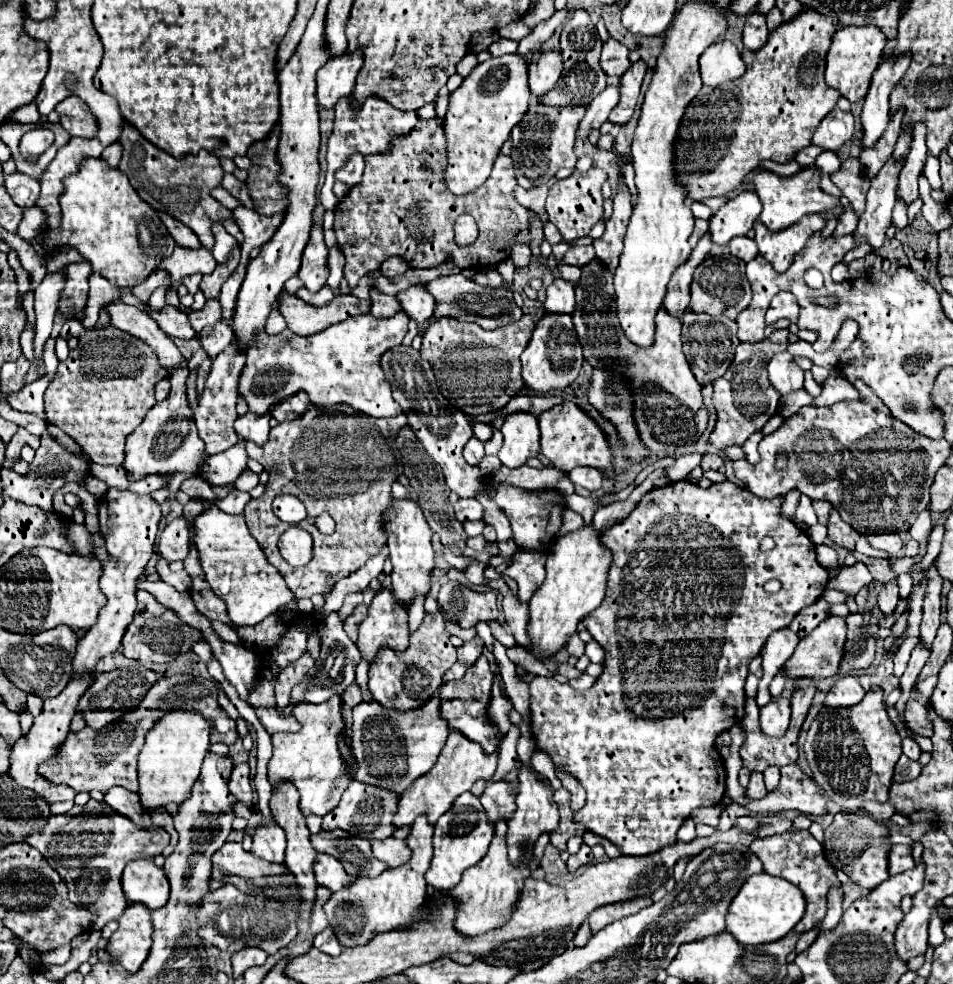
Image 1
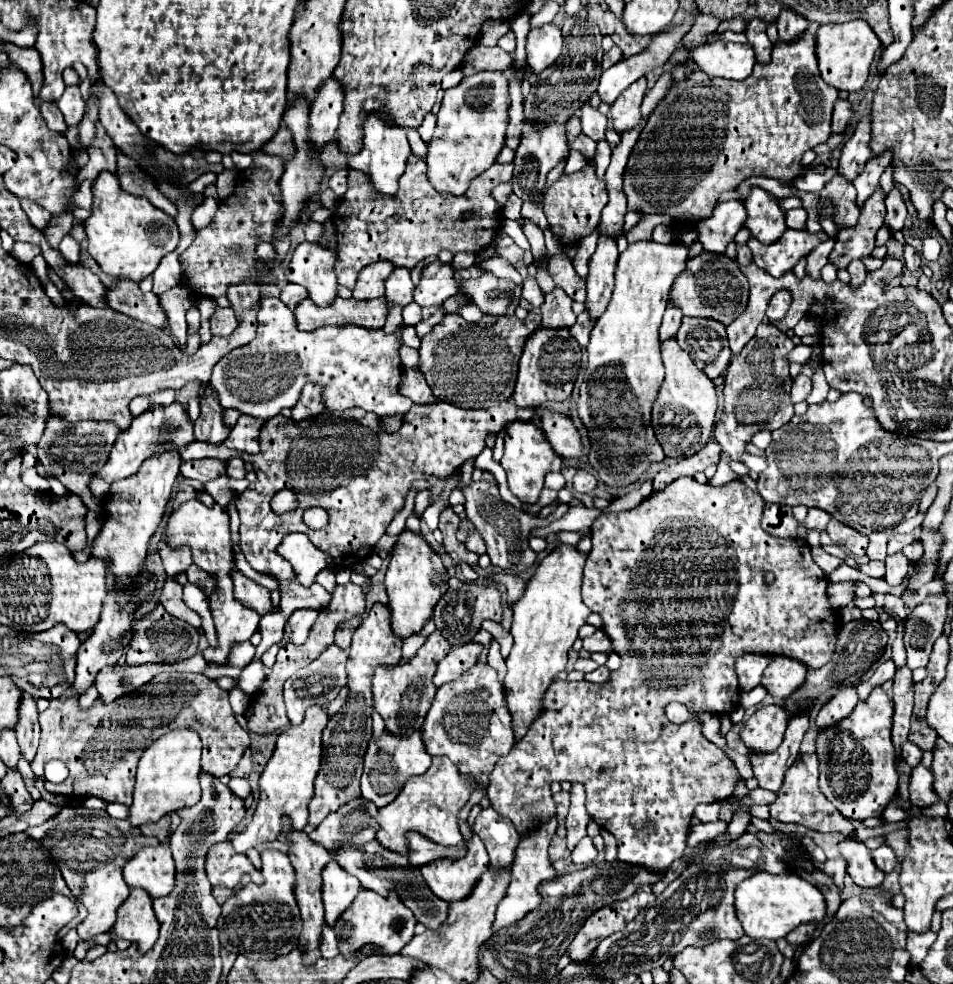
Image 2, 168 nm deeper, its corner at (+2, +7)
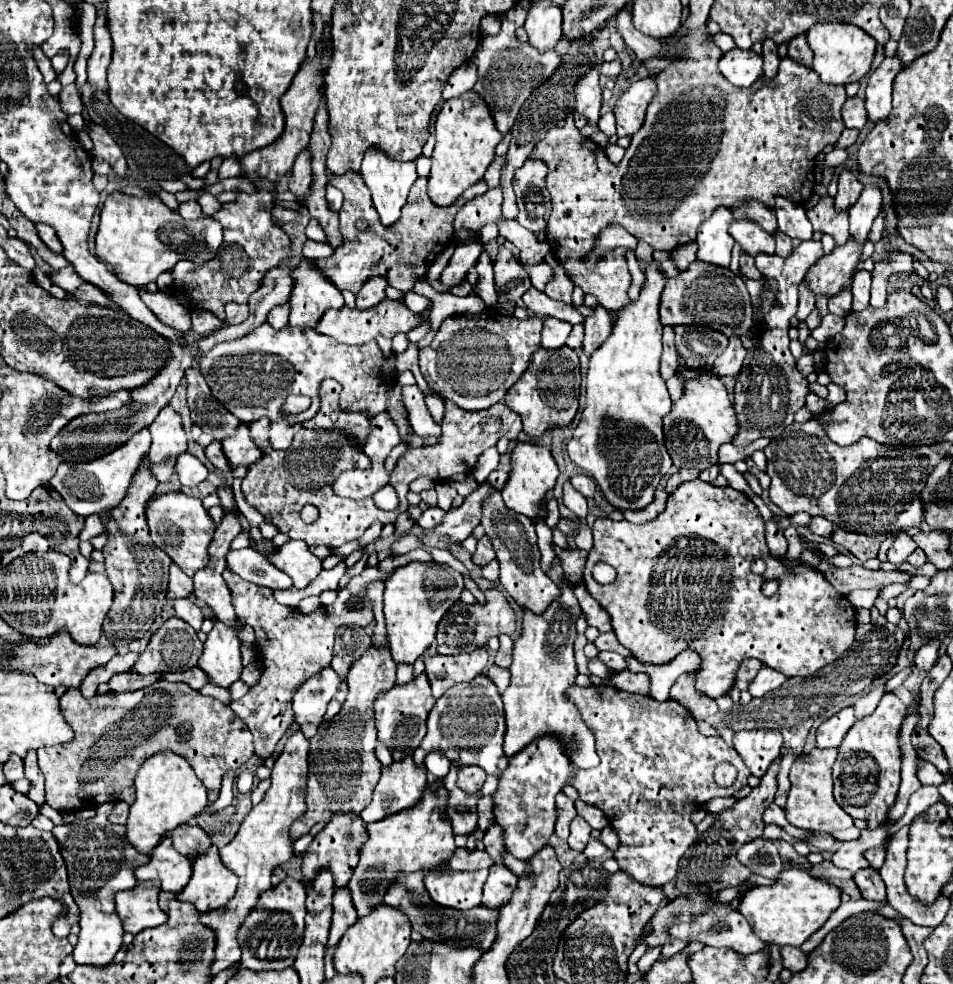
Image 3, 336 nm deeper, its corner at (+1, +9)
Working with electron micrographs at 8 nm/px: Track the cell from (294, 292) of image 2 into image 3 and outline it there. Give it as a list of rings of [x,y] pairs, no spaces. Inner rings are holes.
[[[288,303],[286,305],[280,305],[280,307],[274,307],[270,313],[268,313],[268,323],[276,329],[276,331],[280,331],[280,329],[284,329],[286,325],[288,325],[288,311],[290,311],[290,307],[288,307]]]

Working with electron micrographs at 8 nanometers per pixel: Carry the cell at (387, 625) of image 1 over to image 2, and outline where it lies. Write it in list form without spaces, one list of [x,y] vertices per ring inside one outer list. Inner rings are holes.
[[[375,603],[367,617],[363,617],[361,625],[353,633],[353,643],[349,647],[347,659],[347,687],[349,697],[337,715],[329,721],[323,731],[323,767],[315,779],[315,797],[309,803],[309,825],[317,827],[329,813],[339,809],[343,801],[351,801],[361,795],[359,777],[363,771],[363,753],[367,749],[367,741],[371,739],[371,713],[373,713],[373,697],[371,697],[371,677],[377,665],[395,665],[401,659],[401,639],[393,633],[391,627],[391,609],[389,605]]]

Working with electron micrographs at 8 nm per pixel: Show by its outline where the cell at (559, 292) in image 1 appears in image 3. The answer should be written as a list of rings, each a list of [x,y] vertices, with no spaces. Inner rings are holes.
[[[544,319],[544,329],[542,329],[542,347],[548,351],[564,347],[568,335],[572,331],[570,323],[560,323],[558,319]]]

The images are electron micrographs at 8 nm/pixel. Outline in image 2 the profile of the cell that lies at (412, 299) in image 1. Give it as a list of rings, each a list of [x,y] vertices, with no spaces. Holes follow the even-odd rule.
[[[439,261],[423,265],[421,279],[413,291],[413,301],[421,307],[435,307],[443,305],[453,295],[457,295],[457,289],[451,265]]]

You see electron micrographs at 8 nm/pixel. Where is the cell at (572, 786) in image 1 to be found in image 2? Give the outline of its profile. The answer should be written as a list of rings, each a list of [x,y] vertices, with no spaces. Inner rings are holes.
[[[571,783],[571,807],[569,807],[569,815],[567,815],[567,847],[569,851],[573,851],[573,847],[585,837],[585,829],[587,823],[591,821],[589,813],[585,811],[585,787],[581,783]]]

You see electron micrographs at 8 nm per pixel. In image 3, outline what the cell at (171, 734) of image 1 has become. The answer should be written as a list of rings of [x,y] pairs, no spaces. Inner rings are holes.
[[[158,753],[146,759],[136,775],[136,801],[130,805],[130,817],[126,823],[128,843],[142,855],[152,855],[160,839],[172,829],[188,823],[208,805],[206,787],[196,777],[188,761],[178,755]]]

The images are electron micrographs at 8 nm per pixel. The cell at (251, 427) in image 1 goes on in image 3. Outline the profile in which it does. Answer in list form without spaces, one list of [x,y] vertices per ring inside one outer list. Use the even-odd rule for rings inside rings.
[[[244,423],[240,425],[240,431],[236,431],[236,435],[222,441],[222,451],[232,469],[236,469],[240,465],[250,467],[252,463],[256,463],[262,457],[262,451],[250,439],[248,425],[244,425]]]

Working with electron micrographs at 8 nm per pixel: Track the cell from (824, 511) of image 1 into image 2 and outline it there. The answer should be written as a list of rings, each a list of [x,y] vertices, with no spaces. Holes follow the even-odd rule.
[[[811,507],[811,509],[809,509],[809,515],[807,515],[805,523],[803,523],[803,529],[805,529],[805,531],[807,531],[807,529],[825,531],[829,519],[831,519],[831,515],[829,515],[827,511],[823,511],[823,509],[819,509],[819,507]]]

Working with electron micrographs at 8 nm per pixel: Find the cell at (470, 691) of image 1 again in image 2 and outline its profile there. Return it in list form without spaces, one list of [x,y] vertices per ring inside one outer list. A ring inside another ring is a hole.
[[[475,663],[469,671],[465,671],[455,681],[441,685],[437,689],[433,705],[423,723],[423,739],[425,739],[427,751],[431,755],[451,757],[451,761],[455,761],[459,765],[461,773],[477,777],[479,785],[489,783],[487,777],[491,775],[491,769],[497,765],[499,757],[507,755],[511,751],[511,747],[515,743],[515,735],[511,735],[511,733],[513,733],[513,723],[511,723],[509,709],[505,707],[505,701],[503,701],[503,683],[497,679],[495,669],[489,667],[487,663]]]

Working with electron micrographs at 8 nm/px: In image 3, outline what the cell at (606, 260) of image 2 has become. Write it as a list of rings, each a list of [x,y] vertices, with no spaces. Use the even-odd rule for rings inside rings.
[[[596,307],[594,315],[586,319],[584,323],[584,341],[582,341],[582,351],[590,357],[612,333],[612,323],[608,319],[608,309]]]

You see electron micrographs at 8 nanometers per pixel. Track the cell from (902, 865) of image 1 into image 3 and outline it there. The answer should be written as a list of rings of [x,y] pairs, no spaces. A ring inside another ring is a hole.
[[[872,847],[872,849],[868,849],[868,851],[864,853],[864,857],[870,861],[870,865],[872,865],[874,869],[880,869],[882,863],[884,863],[884,847]]]

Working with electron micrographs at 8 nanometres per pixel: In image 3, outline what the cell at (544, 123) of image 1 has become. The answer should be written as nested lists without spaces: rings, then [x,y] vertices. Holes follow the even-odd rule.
[[[528,159],[514,175],[514,193],[520,211],[516,221],[534,233],[546,229],[550,215],[550,199],[544,183],[546,171],[544,163]]]

